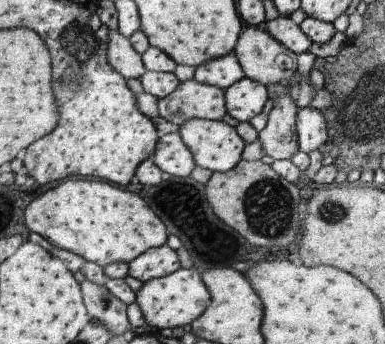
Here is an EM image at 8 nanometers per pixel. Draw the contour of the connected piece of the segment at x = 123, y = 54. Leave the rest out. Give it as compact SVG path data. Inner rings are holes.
M119 30L108 32L107 60L122 77L139 79L147 70L142 56L132 47L129 38L124 37Z

